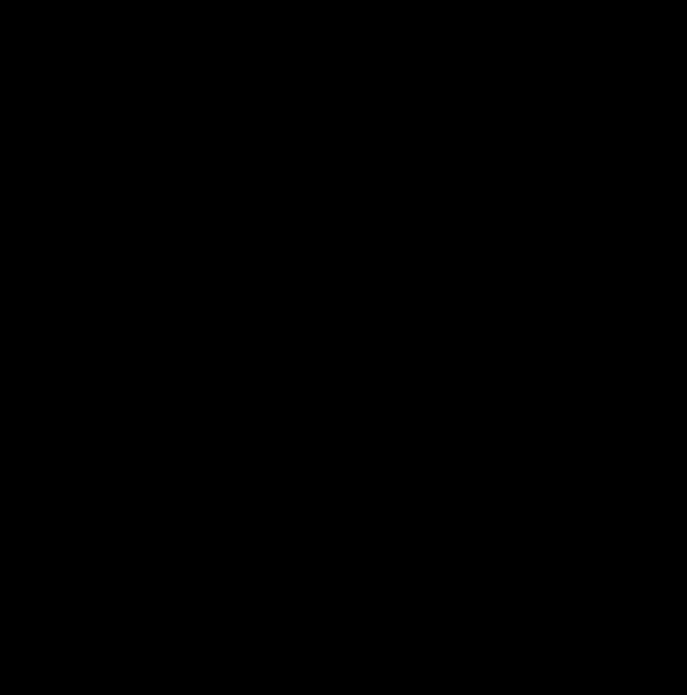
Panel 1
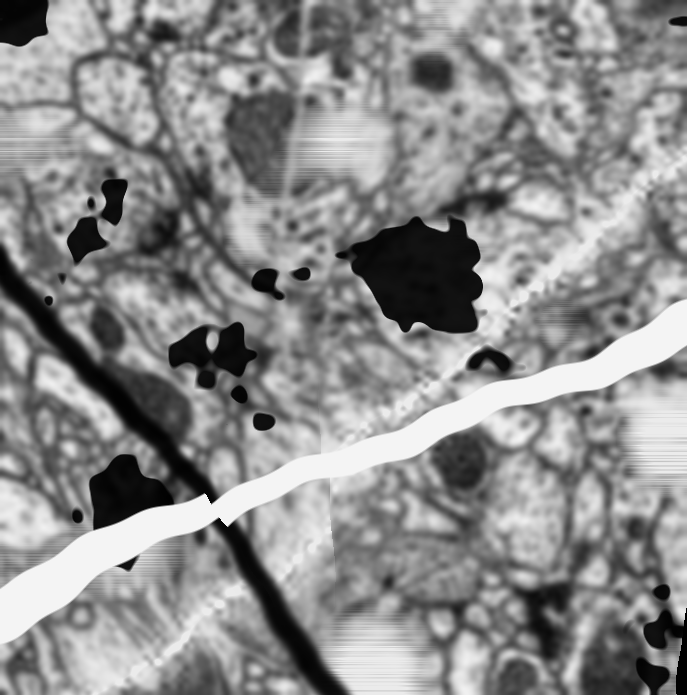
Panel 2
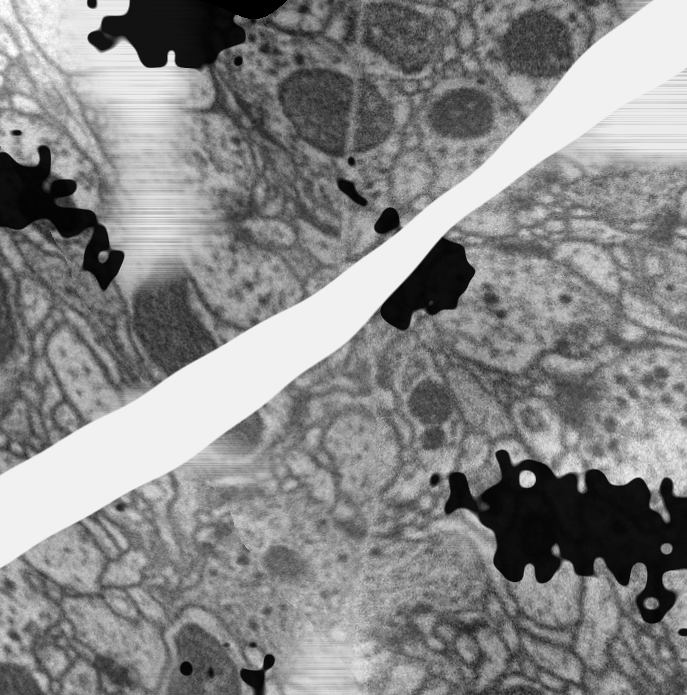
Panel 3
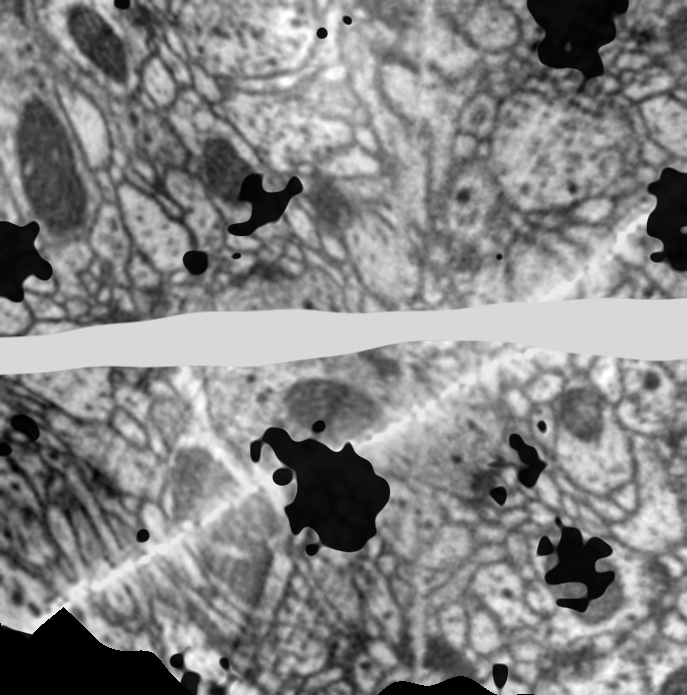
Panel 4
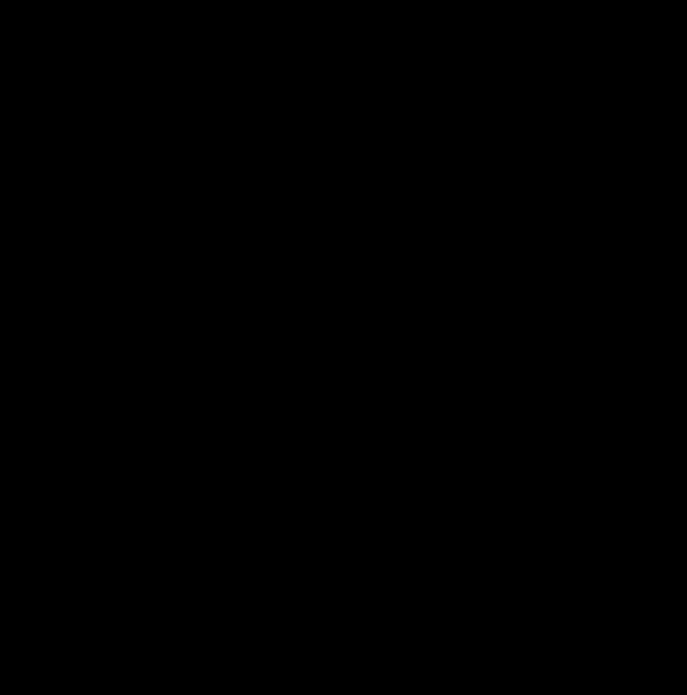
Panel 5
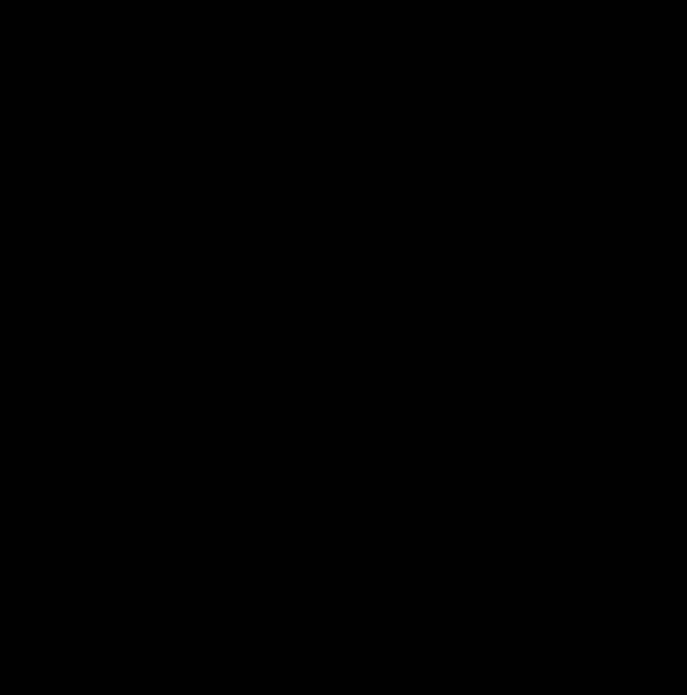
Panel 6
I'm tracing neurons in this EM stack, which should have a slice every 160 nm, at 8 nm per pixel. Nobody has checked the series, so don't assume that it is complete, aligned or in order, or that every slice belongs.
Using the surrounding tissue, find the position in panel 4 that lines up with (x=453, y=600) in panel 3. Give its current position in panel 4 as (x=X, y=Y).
(x=510, y=455)

